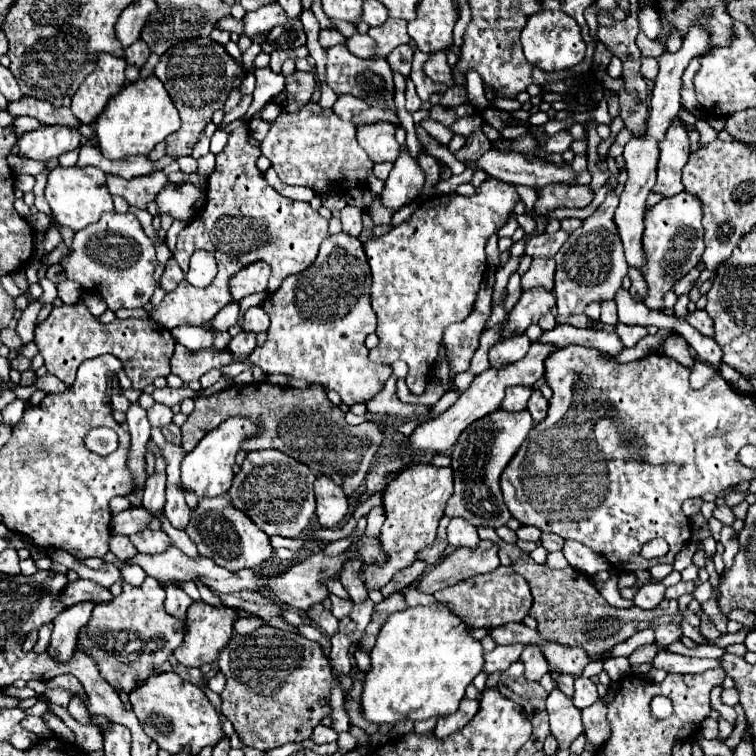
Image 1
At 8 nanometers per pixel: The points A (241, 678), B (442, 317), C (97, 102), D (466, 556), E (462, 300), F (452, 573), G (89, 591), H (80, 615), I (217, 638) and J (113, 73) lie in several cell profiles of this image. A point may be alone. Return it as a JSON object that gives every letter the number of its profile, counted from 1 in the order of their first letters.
{"A":1,"B":2,"C":3,"D":4,"E":2,"F":4,"G":5,"H":6,"I":7,"J":3}

